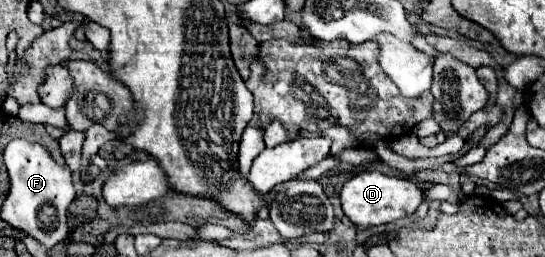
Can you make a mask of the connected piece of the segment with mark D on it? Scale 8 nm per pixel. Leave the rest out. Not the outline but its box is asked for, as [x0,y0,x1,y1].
[340,171,424,227]

